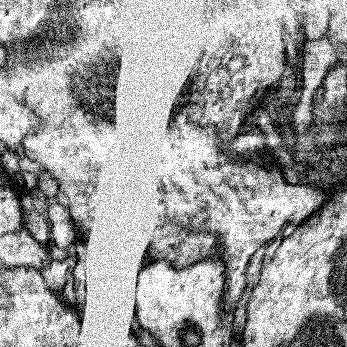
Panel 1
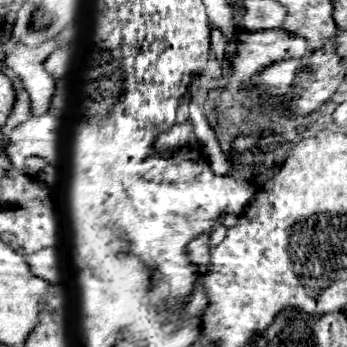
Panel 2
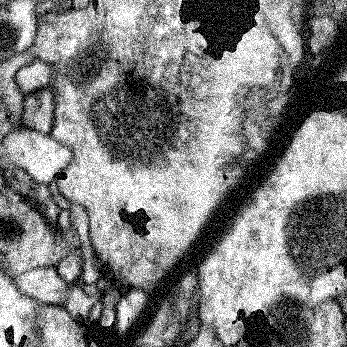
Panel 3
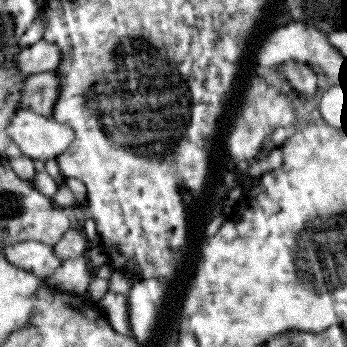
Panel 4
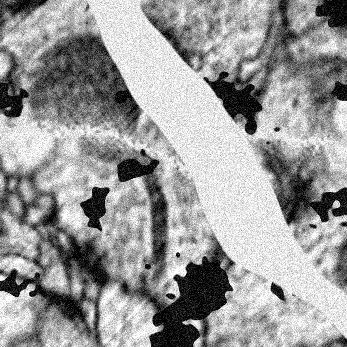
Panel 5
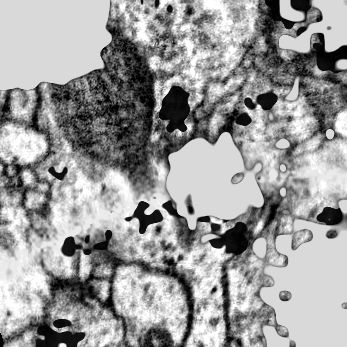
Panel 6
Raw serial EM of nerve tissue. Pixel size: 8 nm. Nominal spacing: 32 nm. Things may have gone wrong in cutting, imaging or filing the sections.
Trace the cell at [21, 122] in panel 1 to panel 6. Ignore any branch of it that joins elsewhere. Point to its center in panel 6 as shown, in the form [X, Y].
[16, 145]

